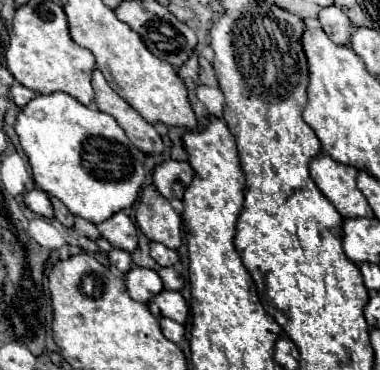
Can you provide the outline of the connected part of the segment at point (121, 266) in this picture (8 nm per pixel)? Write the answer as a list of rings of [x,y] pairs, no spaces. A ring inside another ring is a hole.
[[[112,249],[112,251],[110,251],[110,263],[112,263],[118,271],[128,273],[130,267],[132,267],[132,257],[130,257],[130,253],[126,253],[126,251],[122,251],[122,249]]]

